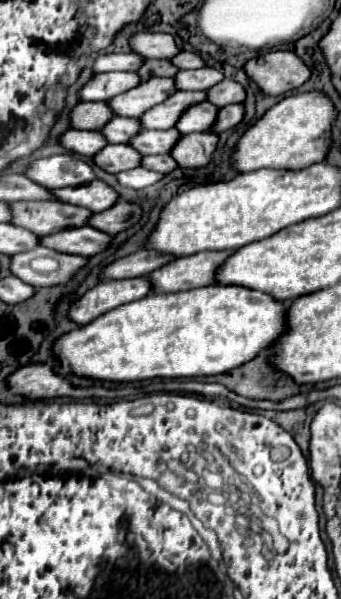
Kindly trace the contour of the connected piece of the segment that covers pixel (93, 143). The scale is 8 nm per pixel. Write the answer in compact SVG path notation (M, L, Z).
M68 130L62 136L62 146L70 152L76 152L80 156L92 158L106 146L106 136L102 132L88 132L88 130Z

